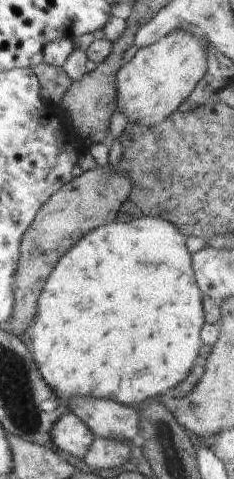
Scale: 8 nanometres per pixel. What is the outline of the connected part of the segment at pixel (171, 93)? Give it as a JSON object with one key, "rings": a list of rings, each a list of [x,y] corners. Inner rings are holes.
{"rings":[[[175,28],[153,45],[139,49],[116,76],[116,110],[127,117],[129,123],[157,125],[180,109],[183,101],[193,93],[195,85],[207,73],[205,47],[207,39],[197,39],[193,33]]]}

